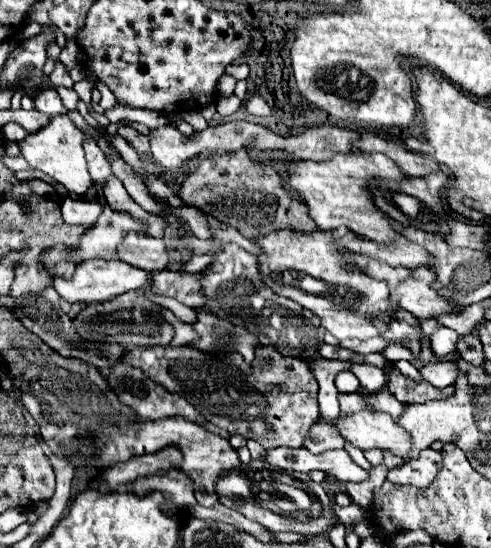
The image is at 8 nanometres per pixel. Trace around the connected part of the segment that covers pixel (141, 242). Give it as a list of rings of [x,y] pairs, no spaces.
[[[129,232],[123,240],[123,244],[119,246],[117,254],[123,262],[129,262],[147,272],[167,270],[169,254],[167,254],[167,248],[161,242],[161,238],[139,236],[139,234]]]

